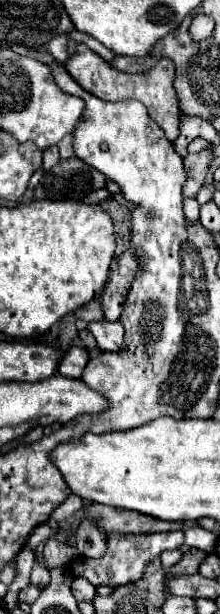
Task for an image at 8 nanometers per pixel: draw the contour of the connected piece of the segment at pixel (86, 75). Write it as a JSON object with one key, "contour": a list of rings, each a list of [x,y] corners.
{"contour":[[[79,43],[75,55],[67,61],[67,71],[71,73],[71,77],[89,93],[97,95],[99,99],[105,101],[125,101],[125,99],[137,99],[141,101],[147,111],[149,117],[165,131],[169,141],[175,141],[179,135],[179,99],[175,95],[175,87],[173,87],[173,79],[175,79],[175,69],[171,59],[159,59],[159,63],[147,71],[147,73],[139,73],[139,75],[131,75],[131,73],[121,73],[117,69],[113,69],[107,61],[103,61],[97,53],[93,53],[87,45]]]}

